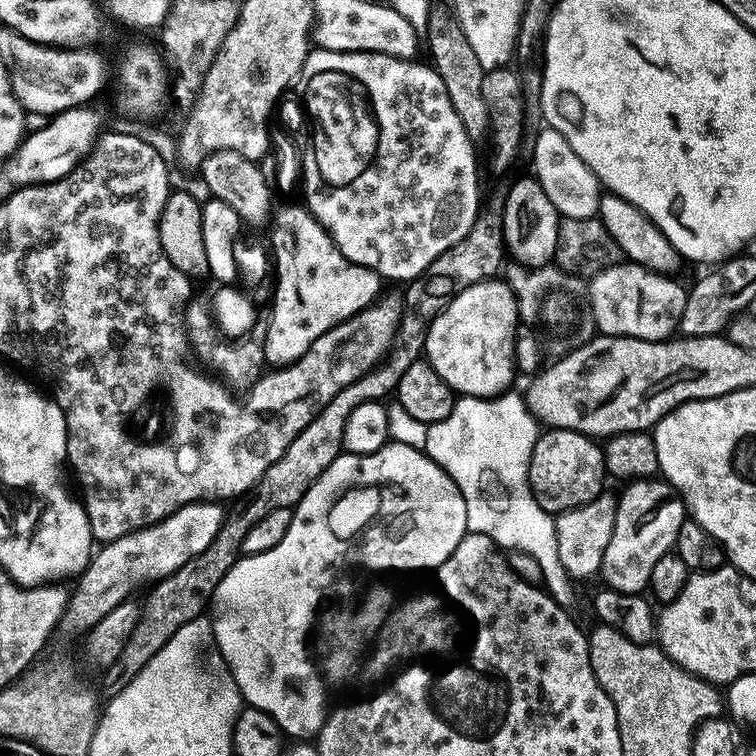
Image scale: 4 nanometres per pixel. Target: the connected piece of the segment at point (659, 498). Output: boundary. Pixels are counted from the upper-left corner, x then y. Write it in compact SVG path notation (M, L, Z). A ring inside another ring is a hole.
M663 478L633 480L627 485L624 493L619 493L616 502L614 530L610 534L610 542L606 542L606 554L602 558L599 575L604 576L603 583L619 592L643 593L648 587L650 570L654 570L658 558L669 555L673 551L678 530L686 519L686 509L680 493Z

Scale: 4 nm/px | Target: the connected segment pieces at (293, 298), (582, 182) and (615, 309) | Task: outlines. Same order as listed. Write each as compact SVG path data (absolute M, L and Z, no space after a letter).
M303 203L284 204L279 208L280 205L274 212L276 225L272 232L276 237L270 242L270 248L280 255L274 260L275 267L276 264L280 267L280 277L276 280L276 293L274 290L270 296L272 312L268 316L264 346L265 361L272 366L292 364L302 358L326 330L376 303L382 285L382 277L374 270L345 258Z
M544 126L536 136L536 145L532 148L532 168L534 179L546 190L546 198L554 202L561 217L593 218L600 211L602 185L600 179L574 154L570 142L558 134L558 130Z
M631 262L615 264L591 277L586 284L586 304L592 309L595 331L602 336L669 339L680 327L688 297L688 288L672 279L676 278Z

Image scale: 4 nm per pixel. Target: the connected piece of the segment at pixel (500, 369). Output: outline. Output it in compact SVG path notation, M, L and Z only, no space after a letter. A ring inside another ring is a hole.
M503 279L483 280L466 290L462 290L434 318L426 334L424 356L428 364L438 370L438 374L460 396L493 397L503 393L509 387L514 373L512 345L516 343L518 315L516 298Z

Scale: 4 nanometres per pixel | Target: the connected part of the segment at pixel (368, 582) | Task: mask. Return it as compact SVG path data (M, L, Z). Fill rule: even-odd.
M389 442L383 444L378 451L371 452L365 456L359 456L353 452L344 452L338 458L334 458L334 462L330 462L330 466L326 466L326 470L310 486L310 490L306 490L306 494L296 504L292 514L292 521L290 522L290 530L286 530L286 534L282 537L282 542L278 542L278 546L274 546L262 554L254 554L253 556L241 555L239 559L237 559L236 563L230 566L230 570L226 570L224 572L222 582L218 582L218 586L212 595L210 601L210 619L212 621L211 639L214 642L216 640L216 646L220 650L220 656L224 659L225 666L228 667L225 668L227 675L231 676L233 682L239 686L243 703L247 705L247 707L256 708L260 712L265 712L265 714L267 714L270 719L277 724L281 733L283 733L285 737L315 737L316 733L319 732L322 725L324 725L324 721L327 720L328 713L330 711L330 703L328 704L328 691L330 691L331 688L338 687L339 684L346 683L347 680L355 674L355 672L357 675L358 669L361 667L362 661L365 659L370 645L375 641L376 637L380 635L380 628L384 625L385 618L388 617L390 605L397 599L396 592L392 589L392 583L394 583L395 580L403 574L403 572L416 572L419 568L428 568L428 570L436 569L436 567L438 567L442 562L446 562L446 558L450 558L450 554L454 554L454 546L458 546L458 542L462 542L462 538L467 536L468 533L468 523L466 522L466 498L462 498L462 490L458 490L458 486L454 482L454 478L450 478L450 474L446 474L446 470L442 470L442 466L438 466L438 462L434 462L429 458L427 452L415 448L414 446L402 446L395 442Z

